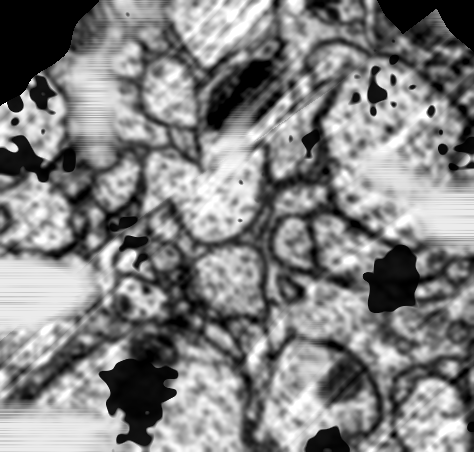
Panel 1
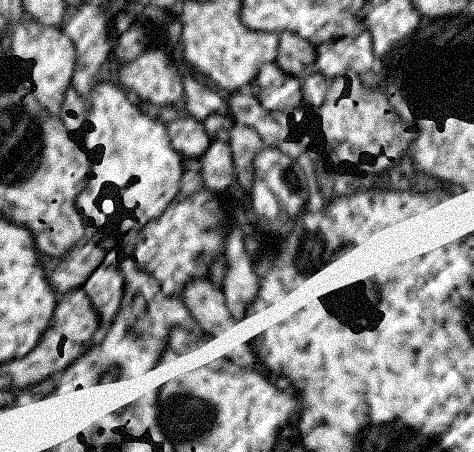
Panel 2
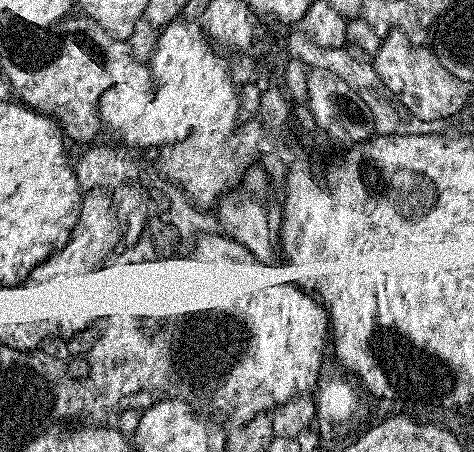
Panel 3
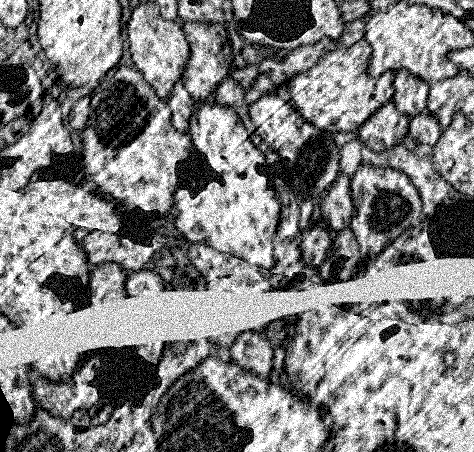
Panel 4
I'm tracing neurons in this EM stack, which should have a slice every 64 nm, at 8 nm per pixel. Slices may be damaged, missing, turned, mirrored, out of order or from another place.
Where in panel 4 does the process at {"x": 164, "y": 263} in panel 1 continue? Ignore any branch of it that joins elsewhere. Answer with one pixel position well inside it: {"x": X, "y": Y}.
{"x": 315, "y": 243}

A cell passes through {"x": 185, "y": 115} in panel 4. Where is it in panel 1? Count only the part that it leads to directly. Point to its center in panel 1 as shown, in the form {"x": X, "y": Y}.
{"x": 184, "y": 139}

